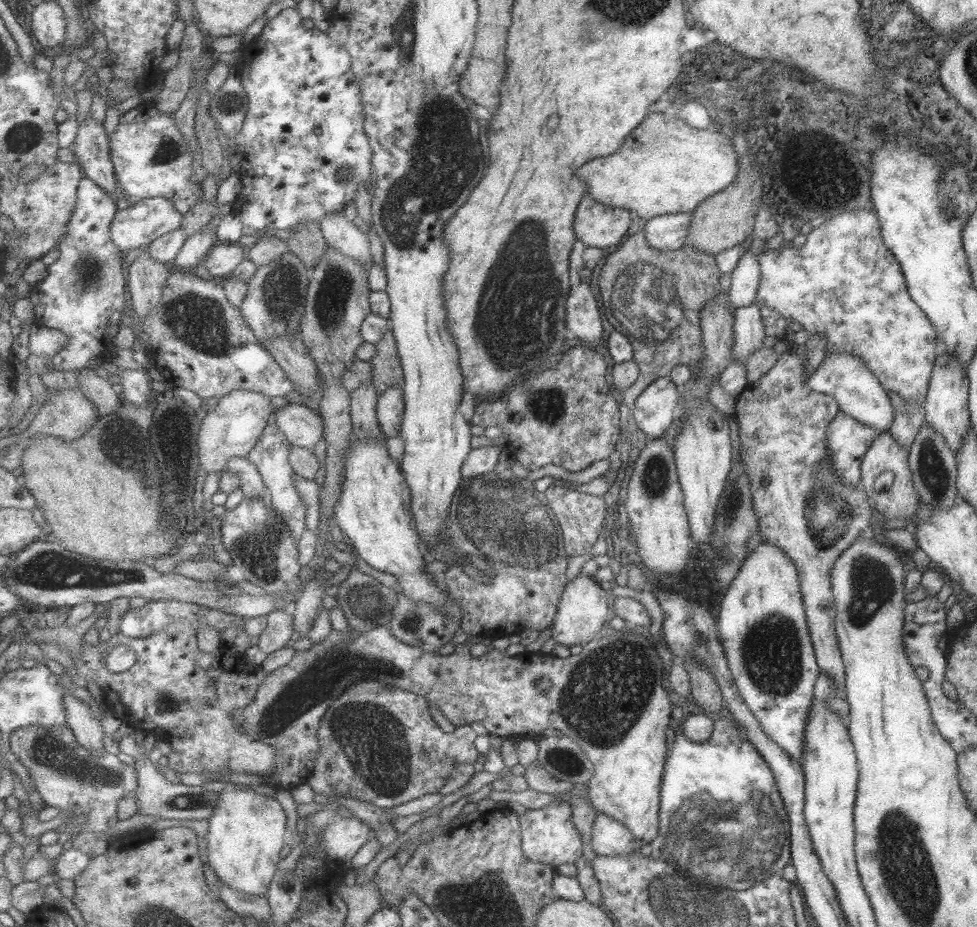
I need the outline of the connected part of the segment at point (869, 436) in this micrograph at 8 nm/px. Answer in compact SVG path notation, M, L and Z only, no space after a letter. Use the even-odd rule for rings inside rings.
M842 410L832 419L826 442L831 452L831 466L842 484L852 485L852 488L861 487L862 458L877 433L875 428L862 424Z

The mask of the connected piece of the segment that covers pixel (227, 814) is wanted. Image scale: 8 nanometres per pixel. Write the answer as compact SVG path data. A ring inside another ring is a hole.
M235 784L240 787L236 788L234 785L229 785L224 791L221 792L222 799L219 802L219 807L217 808L217 813L214 818L210 818L210 831L208 834L207 842L208 849L210 850L210 855L208 856L208 860L213 870L217 873L217 876L226 884L229 884L232 888L239 890L240 892L245 892L246 894L250 894L253 896L268 896L272 883L276 878L277 872L280 868L280 862L282 862L282 850L286 848L287 843L290 842L289 836L290 832L288 831L288 812L284 810L284 806L278 802L276 799L272 799L271 797L265 797L261 793L256 793L256 791L252 791L252 789L246 789L245 784Z

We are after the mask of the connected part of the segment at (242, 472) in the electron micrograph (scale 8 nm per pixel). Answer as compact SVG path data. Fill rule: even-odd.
M237 456L231 460L229 466L230 470L241 476L242 489L247 498L270 498L269 487L266 485L261 469L253 460L250 460L249 457Z

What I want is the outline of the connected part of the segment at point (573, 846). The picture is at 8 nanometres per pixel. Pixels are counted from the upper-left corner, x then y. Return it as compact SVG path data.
M556 802L540 809L528 809L522 816L522 850L530 860L560 868L564 864L578 864L583 857L582 832L575 823L570 802Z

